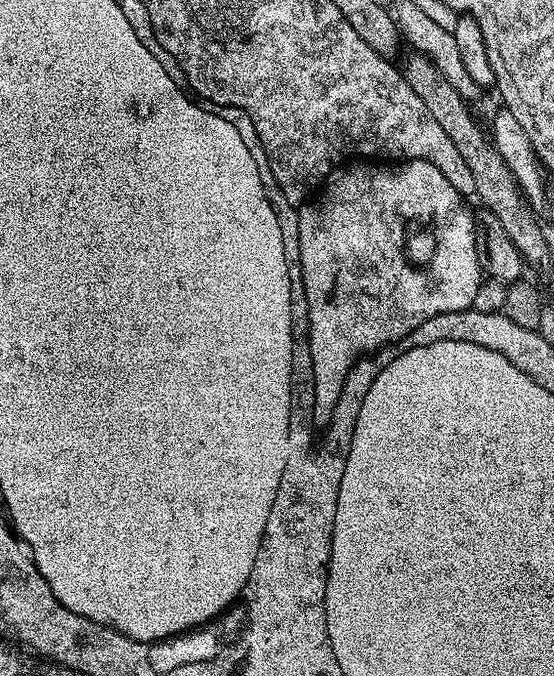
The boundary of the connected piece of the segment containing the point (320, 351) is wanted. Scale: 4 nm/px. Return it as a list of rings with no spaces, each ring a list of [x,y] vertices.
[[[421,160],[392,162],[387,165],[389,168],[375,168],[372,165],[375,163],[372,162],[360,163],[364,164],[353,163],[351,166],[341,166],[335,172],[331,172],[326,183],[319,189],[320,197],[312,201],[309,199],[298,212],[300,269],[304,279],[304,293],[312,303],[312,336],[314,336],[314,354],[318,358],[318,362],[314,362],[314,370],[318,370],[318,376],[324,380],[324,390],[322,390],[324,406],[336,404],[338,382],[346,377],[346,371],[353,361],[358,362],[361,358],[379,352],[389,344],[398,343],[414,330],[418,330],[418,326],[422,326],[422,322],[430,318],[448,316],[451,312],[469,311],[482,281],[482,269],[476,249],[476,221],[473,209],[468,209],[469,201],[460,196],[458,190],[454,190],[454,186],[450,186],[446,174],[442,174],[438,166]]]

